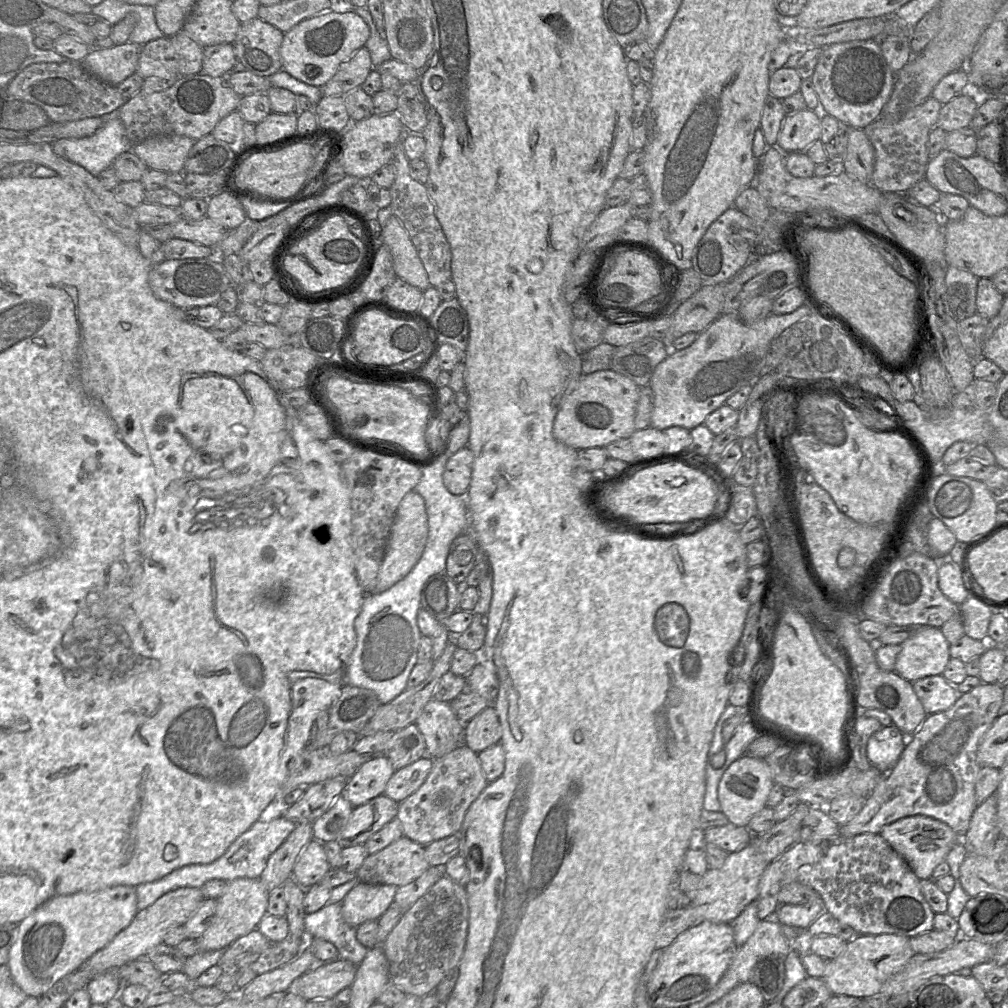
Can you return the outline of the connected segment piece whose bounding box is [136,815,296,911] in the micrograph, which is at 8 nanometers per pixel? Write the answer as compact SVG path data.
M282 815L274 817L268 821L258 819L249 829L238 836L226 852L214 862L208 864L186 865L172 871L159 880L142 883L136 886L138 911L152 905L167 892L178 888L201 888L203 884L213 879L230 882L238 878L260 878L270 855L286 840L295 826L296 824L285 819Z

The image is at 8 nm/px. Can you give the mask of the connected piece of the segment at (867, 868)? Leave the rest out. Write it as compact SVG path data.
M859 834L846 839L796 842L769 863L758 885L758 918L770 918L779 908L778 894L783 886L799 882L810 886L821 897L824 910L841 923L853 928L857 935L894 934L914 937L934 930L935 913L926 902L920 880L907 862L885 841L880 834Z

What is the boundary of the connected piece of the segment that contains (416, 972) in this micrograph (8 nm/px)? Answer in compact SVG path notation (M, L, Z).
M443 874L424 896L405 911L381 945L388 961L390 981L406 995L422 998L434 992L448 973L459 966L466 946L469 920L469 905L465 887Z

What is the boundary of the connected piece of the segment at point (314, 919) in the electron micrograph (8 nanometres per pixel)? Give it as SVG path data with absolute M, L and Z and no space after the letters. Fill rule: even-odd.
M341 903L327 904L304 919L305 931L314 938L321 938L335 945L339 957L358 966L369 949L360 944L356 927L349 925L342 916Z

